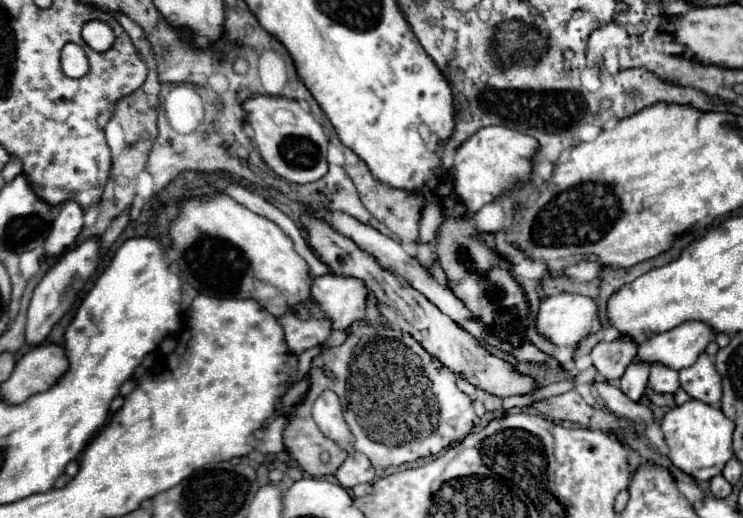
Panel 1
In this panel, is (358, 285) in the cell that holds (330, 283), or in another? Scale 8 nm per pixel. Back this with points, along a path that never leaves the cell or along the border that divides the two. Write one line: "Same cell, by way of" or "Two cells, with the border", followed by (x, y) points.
Same cell, by way of (344, 287)

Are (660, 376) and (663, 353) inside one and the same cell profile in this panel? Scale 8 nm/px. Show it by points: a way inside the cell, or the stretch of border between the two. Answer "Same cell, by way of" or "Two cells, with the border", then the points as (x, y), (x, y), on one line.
Two cells, with the border (650, 365), (653, 365), (654, 363), (664, 364), (666, 367), (673, 368), (674, 371), (678, 371)

